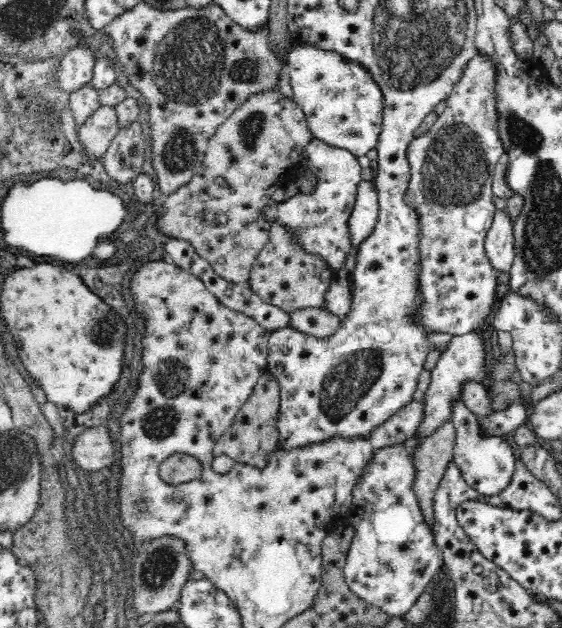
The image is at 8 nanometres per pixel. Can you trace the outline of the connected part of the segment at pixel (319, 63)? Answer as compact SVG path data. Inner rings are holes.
M300 41L287 56L285 71L291 80L292 96L304 108L315 139L344 147L356 157L378 145L384 128L385 99L367 66L337 50L324 50L314 42Z

